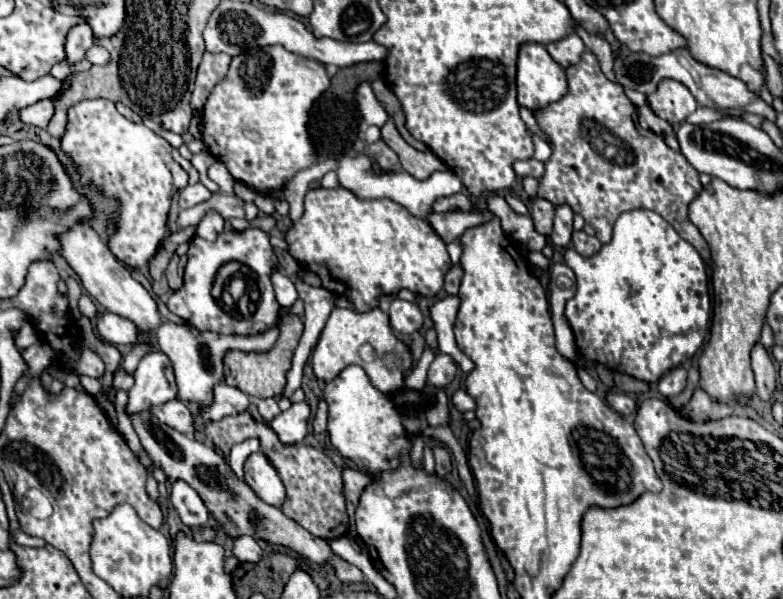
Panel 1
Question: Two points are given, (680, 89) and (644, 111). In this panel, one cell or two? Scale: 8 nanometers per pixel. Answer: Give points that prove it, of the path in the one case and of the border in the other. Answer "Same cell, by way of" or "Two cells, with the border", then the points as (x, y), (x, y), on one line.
Two cells, with the border (647, 104), (658, 118), (662, 118), (662, 120), (666, 120), (666, 122), (675, 126)

